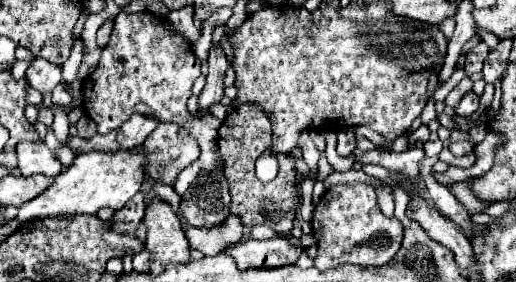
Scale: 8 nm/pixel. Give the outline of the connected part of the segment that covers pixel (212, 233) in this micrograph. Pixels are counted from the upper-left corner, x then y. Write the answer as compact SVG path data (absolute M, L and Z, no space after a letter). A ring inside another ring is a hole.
M229 215L229 219L225 219L225 223L213 227L209 231L189 227L185 223L185 219L181 219L181 223L183 223L183 231L189 239L189 245L193 249L201 251L203 255L217 255L229 243L241 241L243 233L245 233L245 223L241 223L241 219L237 219L237 215Z

